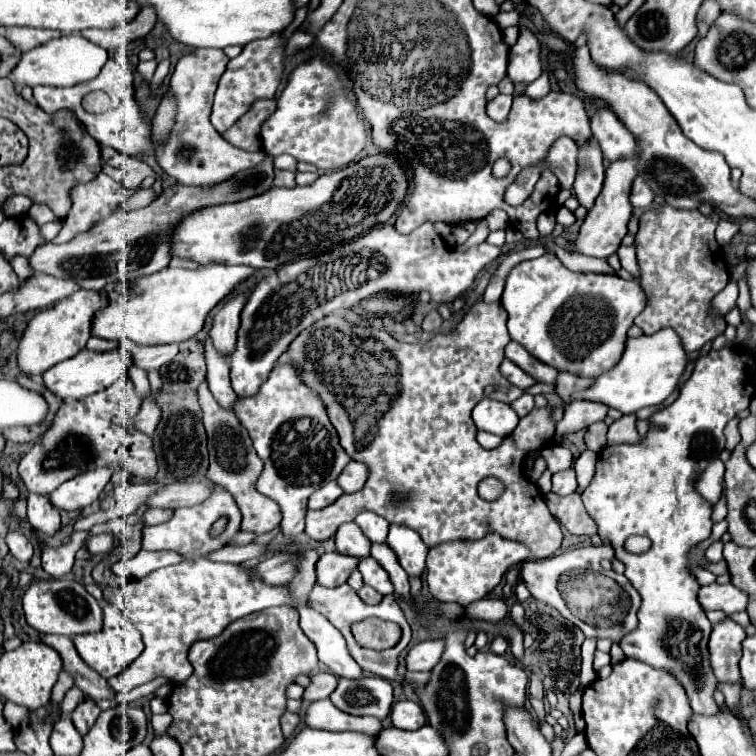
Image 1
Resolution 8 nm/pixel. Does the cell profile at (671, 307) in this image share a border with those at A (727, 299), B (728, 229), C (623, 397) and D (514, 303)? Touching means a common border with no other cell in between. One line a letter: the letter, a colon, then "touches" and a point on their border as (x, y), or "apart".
A: touches (713, 301)
B: touches (715, 235)
C: touches (673, 332)
D: touches (645, 301)

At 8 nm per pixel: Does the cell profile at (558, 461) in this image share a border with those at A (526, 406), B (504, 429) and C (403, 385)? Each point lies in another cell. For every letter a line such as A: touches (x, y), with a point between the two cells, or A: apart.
A: apart
B: apart
C: touches (545, 446)

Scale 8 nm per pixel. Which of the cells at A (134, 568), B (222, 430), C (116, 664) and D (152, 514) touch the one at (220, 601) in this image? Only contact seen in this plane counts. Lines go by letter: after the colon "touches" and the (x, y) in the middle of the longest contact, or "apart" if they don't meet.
A: touches (164, 566)
B: touches (234, 501)
C: touches (137, 657)
D: touches (160, 523)

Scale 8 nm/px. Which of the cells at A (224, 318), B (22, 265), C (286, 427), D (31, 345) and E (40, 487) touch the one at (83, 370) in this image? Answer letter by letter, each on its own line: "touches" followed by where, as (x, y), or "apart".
A: apart
B: apart
C: apart
D: touches (63, 361)
E: touches (95, 393)

